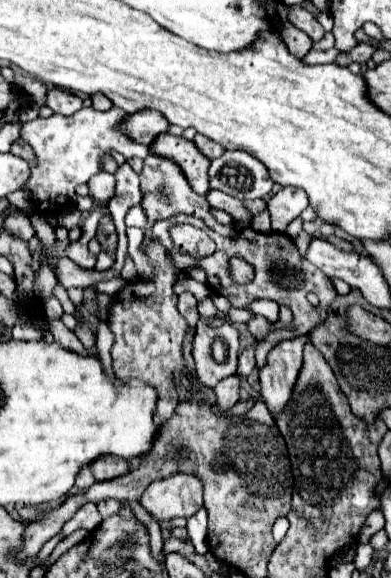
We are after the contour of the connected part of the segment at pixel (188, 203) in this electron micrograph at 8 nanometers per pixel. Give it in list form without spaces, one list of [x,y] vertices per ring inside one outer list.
[[[148,154],[148,158],[144,160],[144,168],[140,170],[140,190],[142,190],[142,204],[140,206],[148,214],[146,230],[150,230],[152,224],[160,218],[170,218],[178,212],[184,212],[184,214],[194,214],[194,216],[202,218],[214,232],[218,232],[222,236],[232,236],[234,234],[234,226],[222,226],[210,216],[210,212],[208,212],[210,206],[208,206],[206,198],[200,196],[200,194],[194,194],[194,190],[186,182],[182,170],[178,170],[178,166],[170,160],[166,160],[166,158],[158,158],[154,154]]]

